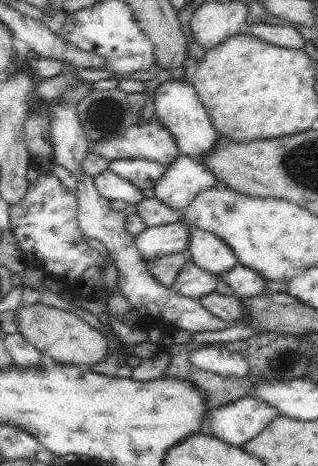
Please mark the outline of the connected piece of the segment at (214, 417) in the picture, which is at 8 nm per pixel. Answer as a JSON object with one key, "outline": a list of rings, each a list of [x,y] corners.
{"outline":[[[245,396],[236,401],[209,409],[202,427],[225,443],[239,447],[253,439],[265,425],[279,416],[278,412],[263,401]]]}

